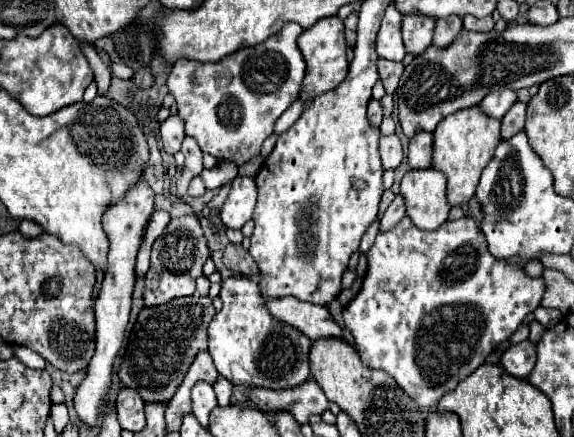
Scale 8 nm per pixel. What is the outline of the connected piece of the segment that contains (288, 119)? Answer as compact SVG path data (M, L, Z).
M296 100L282 116L280 116L280 120L276 122L276 128L274 130L280 130L280 134L282 132L286 132L298 118L300 118L300 114L302 114L302 110L304 110L304 102L300 102L300 100Z

